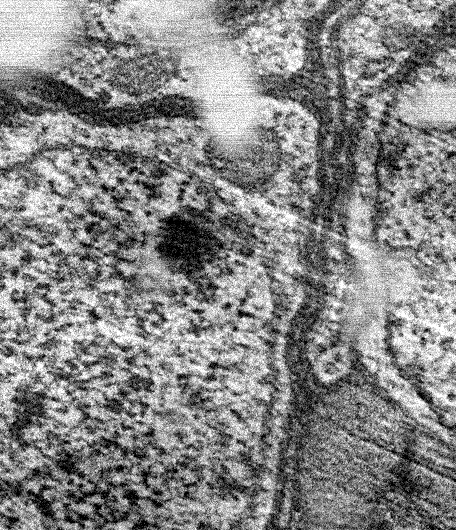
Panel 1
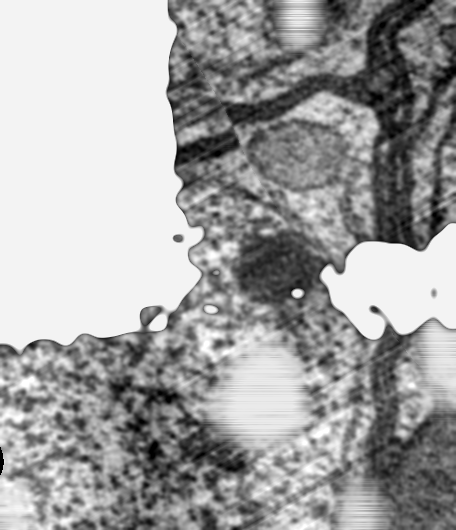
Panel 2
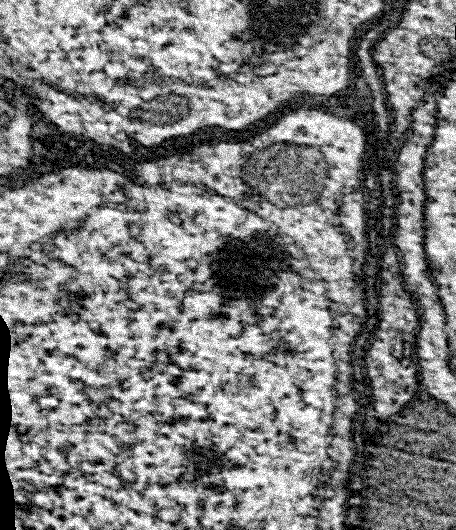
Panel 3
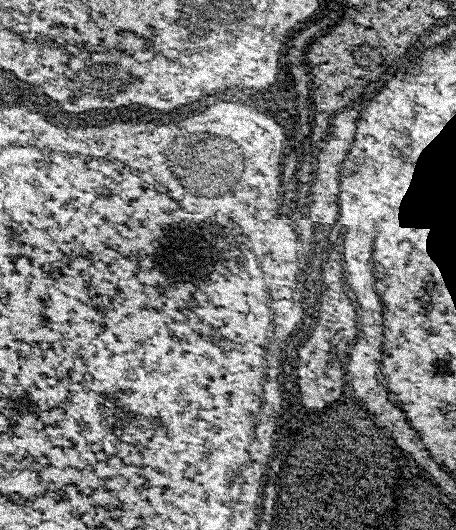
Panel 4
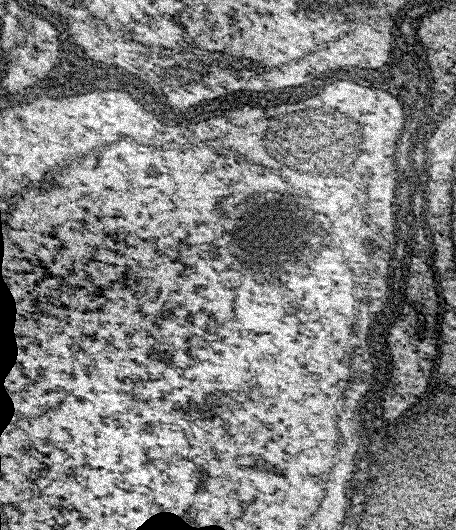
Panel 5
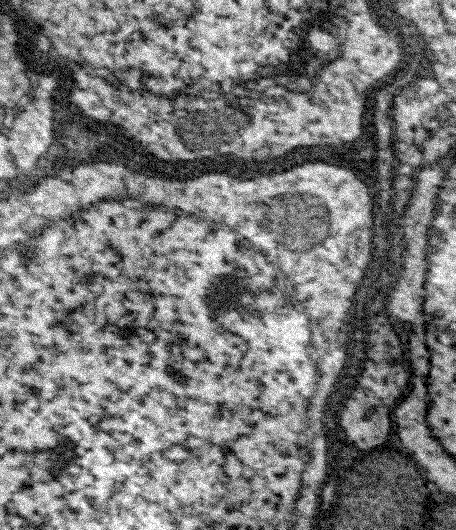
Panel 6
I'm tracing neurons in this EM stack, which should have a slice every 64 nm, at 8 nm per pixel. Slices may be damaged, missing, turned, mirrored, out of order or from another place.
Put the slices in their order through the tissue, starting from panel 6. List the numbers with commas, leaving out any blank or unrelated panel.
6, 1, 4, 3, 2, 5

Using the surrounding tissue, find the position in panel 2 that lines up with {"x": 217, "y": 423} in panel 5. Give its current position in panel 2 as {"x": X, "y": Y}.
{"x": 223, "y": 462}

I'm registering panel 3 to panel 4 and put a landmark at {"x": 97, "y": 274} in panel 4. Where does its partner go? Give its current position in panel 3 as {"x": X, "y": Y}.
{"x": 164, "y": 324}

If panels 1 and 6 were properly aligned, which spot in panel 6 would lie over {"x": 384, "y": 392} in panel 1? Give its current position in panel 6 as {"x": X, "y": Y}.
{"x": 418, "y": 466}

